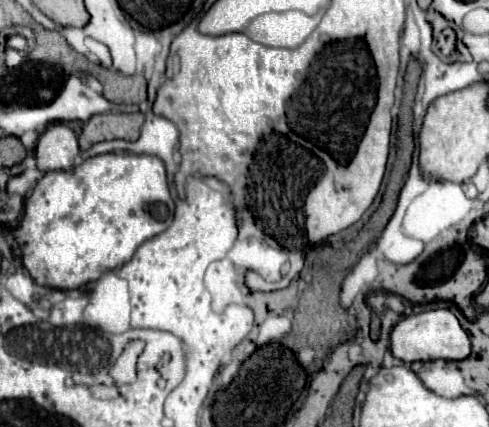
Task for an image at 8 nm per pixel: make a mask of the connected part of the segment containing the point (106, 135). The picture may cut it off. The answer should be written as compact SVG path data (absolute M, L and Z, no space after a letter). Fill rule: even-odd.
M100 113L92 117L80 135L80 149L90 149L94 143L110 141L110 139L126 139L136 141L140 137L140 127L144 123L144 115L138 113ZM136 121L136 135L134 135Z

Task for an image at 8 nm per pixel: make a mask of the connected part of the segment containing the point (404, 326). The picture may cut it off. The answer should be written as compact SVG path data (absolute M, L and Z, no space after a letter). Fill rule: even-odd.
M448 309L424 311L400 319L390 333L390 351L396 359L404 363L412 361L434 361L434 359L466 359L470 355L470 339L460 327L458 319Z

